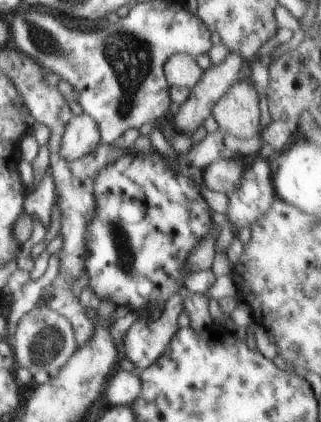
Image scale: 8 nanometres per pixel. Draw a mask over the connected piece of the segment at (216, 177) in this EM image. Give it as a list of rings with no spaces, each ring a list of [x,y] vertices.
[[[220,159],[218,162],[212,162],[204,169],[204,186],[208,190],[230,194],[240,186],[242,174],[251,163],[252,160],[249,159]]]

